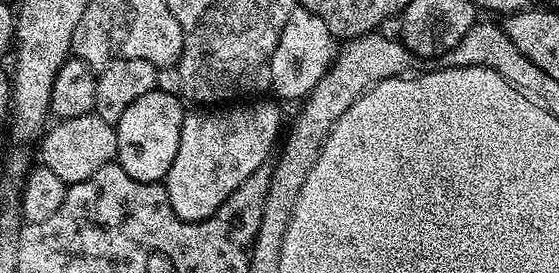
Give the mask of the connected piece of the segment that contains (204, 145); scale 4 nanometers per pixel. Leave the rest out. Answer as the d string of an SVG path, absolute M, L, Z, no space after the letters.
M267 99L223 103L218 107L191 107L184 112L181 143L165 178L169 203L182 221L203 221L211 217L253 171L268 164L267 156L271 148L272 153L276 148L284 125L280 106L274 100L263 100Z

